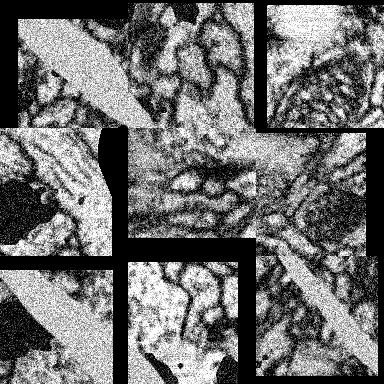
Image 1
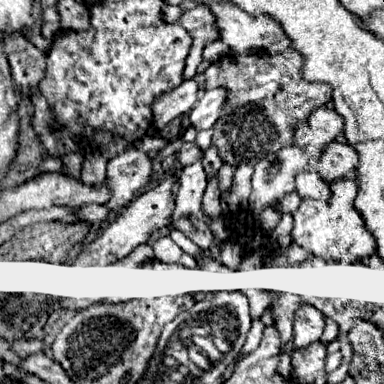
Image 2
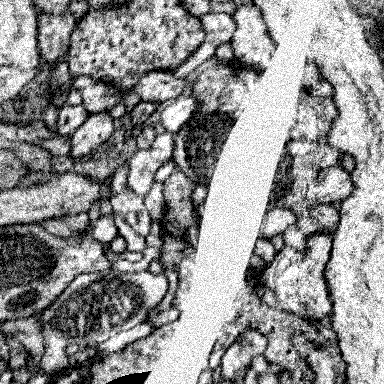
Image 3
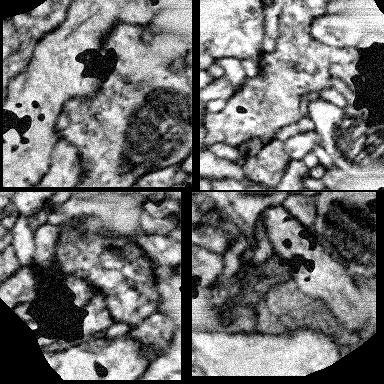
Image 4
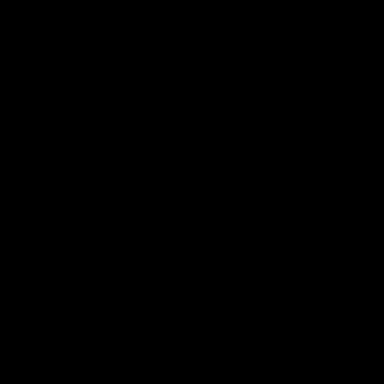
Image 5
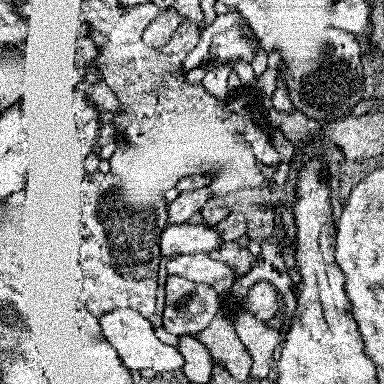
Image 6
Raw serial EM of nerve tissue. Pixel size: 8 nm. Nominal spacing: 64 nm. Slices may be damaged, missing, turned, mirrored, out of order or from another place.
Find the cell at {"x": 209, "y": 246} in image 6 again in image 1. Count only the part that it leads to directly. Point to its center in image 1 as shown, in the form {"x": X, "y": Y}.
{"x": 211, "y": 371}

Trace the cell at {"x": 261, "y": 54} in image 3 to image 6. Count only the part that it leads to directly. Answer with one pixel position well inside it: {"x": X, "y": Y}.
{"x": 132, "y": 335}

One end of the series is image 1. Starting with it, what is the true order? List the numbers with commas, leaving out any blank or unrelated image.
1, 2, 3, 4, 6

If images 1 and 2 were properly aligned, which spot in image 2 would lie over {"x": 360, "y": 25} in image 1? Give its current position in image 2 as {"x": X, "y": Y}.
{"x": 243, "y": 251}

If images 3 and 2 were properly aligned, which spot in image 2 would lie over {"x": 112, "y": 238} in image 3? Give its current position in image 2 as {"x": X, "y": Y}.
{"x": 177, "y": 261}

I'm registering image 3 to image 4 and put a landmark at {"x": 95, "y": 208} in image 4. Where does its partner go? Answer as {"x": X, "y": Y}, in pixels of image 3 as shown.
{"x": 183, "y": 64}

